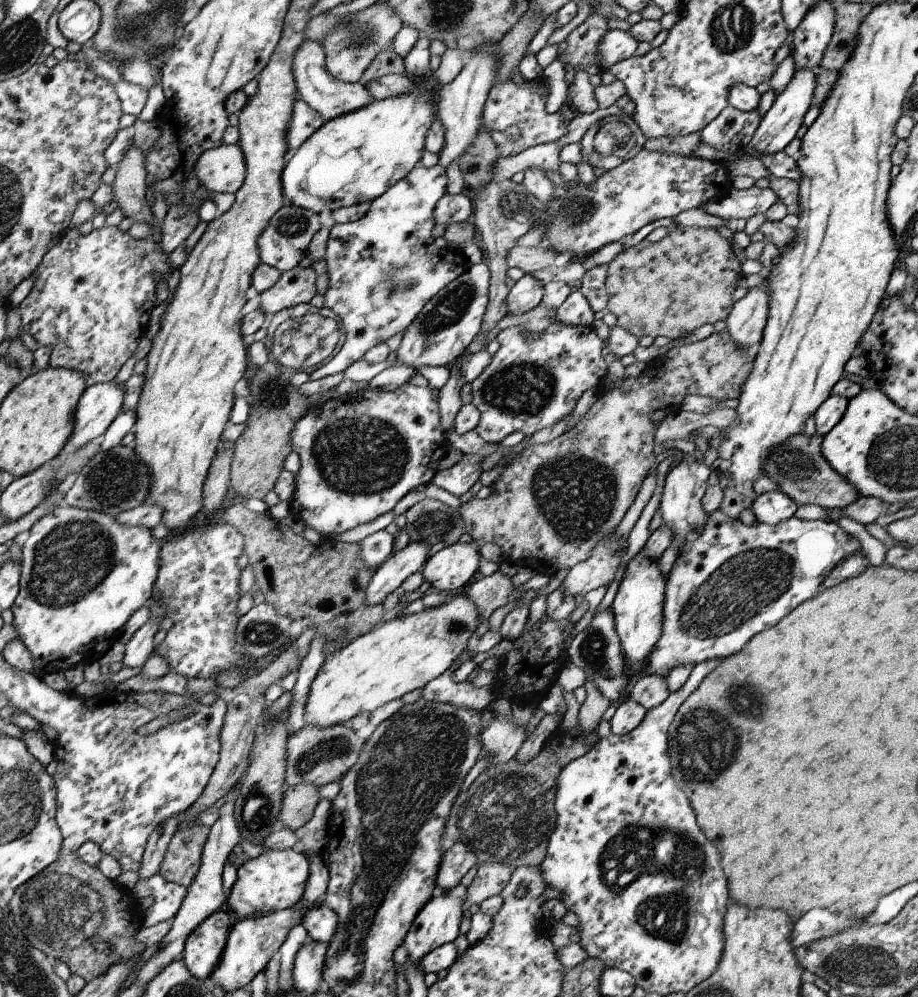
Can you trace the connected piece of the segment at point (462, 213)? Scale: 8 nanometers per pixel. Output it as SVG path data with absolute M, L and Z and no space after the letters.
M462 192L456 196L444 193L433 210L435 224L444 224L446 227L471 220L472 216L473 202L467 192Z

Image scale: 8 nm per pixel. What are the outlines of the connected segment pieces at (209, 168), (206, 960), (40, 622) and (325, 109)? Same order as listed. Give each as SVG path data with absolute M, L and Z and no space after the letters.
M238 144L220 145L200 155L196 172L200 182L210 192L234 194L246 182L247 163Z
M218 909L187 936L181 960L196 979L206 980L218 967L229 938L230 916Z
M62 504L54 510L37 520L29 529L28 539L22 547L23 557L21 559L21 579L19 582L19 593L10 610L13 612L13 626L17 629L17 636L30 651L34 662L34 670L39 670L40 674L47 674L53 670L65 671L76 665L85 665L89 662L98 662L117 640L117 630L120 630L128 618L141 606L144 606L153 596L155 584L159 578L159 568L162 566L162 546L163 540L154 539L151 529L144 527L132 527L121 525L116 517L91 511L79 509L71 505Z
M307 40L299 48L294 58L294 76L298 88L298 96L307 101L327 122L346 113L362 109L376 100L369 90L360 82L346 83L337 81L325 68L325 52L318 41Z

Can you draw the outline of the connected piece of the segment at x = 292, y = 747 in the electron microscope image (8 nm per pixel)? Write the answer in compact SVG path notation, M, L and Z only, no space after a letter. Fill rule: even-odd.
M340 723L319 729L315 725L305 725L287 740L288 768L286 788L302 784L316 785L320 790L336 780L342 780L351 768L356 766L359 754L368 738L360 737L357 730ZM326 785L326 786L325 786Z

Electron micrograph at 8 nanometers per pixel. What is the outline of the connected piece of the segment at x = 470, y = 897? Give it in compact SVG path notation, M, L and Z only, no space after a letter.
M486 861L478 866L477 874L467 888L467 909L491 896L500 895L509 883L512 873L513 868L507 864Z

